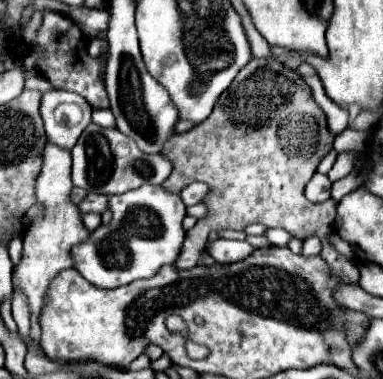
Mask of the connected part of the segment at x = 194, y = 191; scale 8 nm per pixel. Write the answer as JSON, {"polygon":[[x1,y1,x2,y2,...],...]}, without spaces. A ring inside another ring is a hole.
{"polygon":[[193,182,180,193,186,207,202,203,206,195,210,193,210,187,203,182]]}

